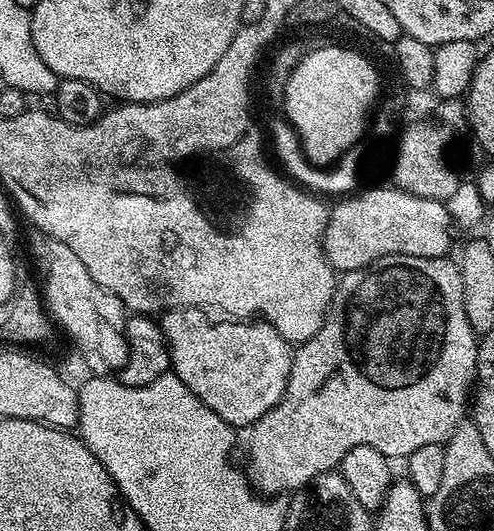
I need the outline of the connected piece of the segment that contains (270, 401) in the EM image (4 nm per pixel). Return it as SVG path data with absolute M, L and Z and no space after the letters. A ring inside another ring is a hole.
M182 306L175 310L166 310L160 315L159 325L161 331L165 334L165 341L169 343L169 360L172 373L177 374L179 380L183 380L185 387L203 404L207 404L207 408L211 408L211 412L218 414L228 426L248 428L252 426L255 420L259 420L259 416L263 416L263 412L267 412L279 404L279 400L287 388L287 380L291 376L291 364L293 363L295 353L294 347L270 322L264 320L221 320L225 322L216 322L215 319L208 318L205 314L208 313L206 313L204 309L196 306Z

